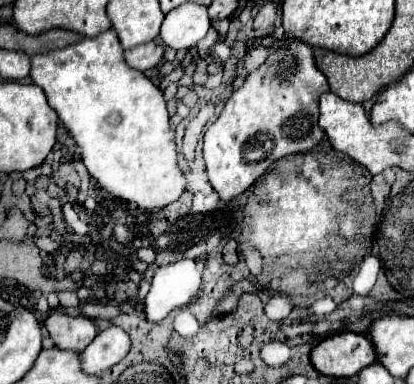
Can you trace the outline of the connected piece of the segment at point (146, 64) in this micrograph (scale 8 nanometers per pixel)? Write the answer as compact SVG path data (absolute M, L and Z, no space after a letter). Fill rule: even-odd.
M149 41L149 43L143 43L135 49L129 49L125 51L125 63L131 67L131 69L137 69L141 73L153 69L163 57L163 47L155 41Z

